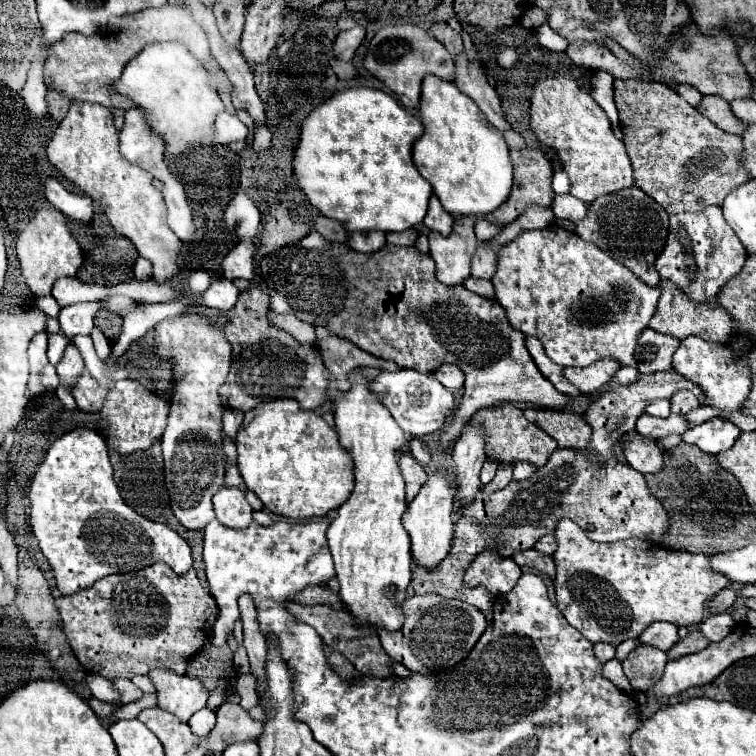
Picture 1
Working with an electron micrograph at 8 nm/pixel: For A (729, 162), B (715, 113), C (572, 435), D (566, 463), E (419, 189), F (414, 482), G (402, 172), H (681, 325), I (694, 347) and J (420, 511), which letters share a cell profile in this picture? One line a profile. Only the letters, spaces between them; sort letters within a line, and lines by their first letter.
A
B
C
D
E G
F
H
I
J

